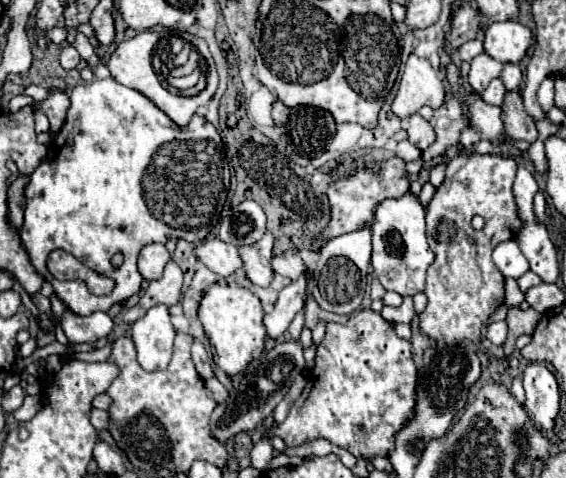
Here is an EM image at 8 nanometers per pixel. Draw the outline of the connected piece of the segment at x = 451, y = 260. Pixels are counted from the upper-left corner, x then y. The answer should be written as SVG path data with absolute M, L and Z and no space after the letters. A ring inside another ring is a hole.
M458 155L446 165L446 179L440 189L434 193L430 205L426 207L426 235L428 245L436 253L434 263L428 267L426 275L426 297L428 305L418 315L420 317L420 331L430 339L442 339L446 345L460 345L466 347L468 343L480 341L480 331L484 321L504 303L504 277L492 263L492 241L498 235L498 243L506 239L514 239L522 229L522 221L518 217L518 207L512 195L512 183L516 177L516 161L500 155ZM474 215L484 219L482 231L476 231L470 221Z

